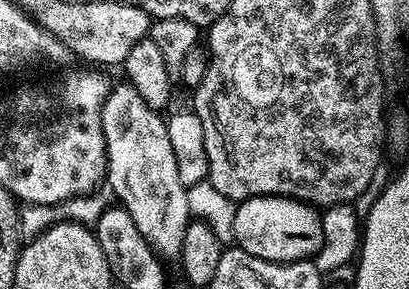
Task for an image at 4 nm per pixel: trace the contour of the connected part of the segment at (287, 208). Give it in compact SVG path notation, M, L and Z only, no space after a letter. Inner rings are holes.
M258 195L238 204L233 222L233 233L235 234L234 246L240 247L242 251L253 257L261 257L270 263L311 261L316 258L314 255L318 251L324 250L320 212L309 203L303 203L300 199L289 199L285 195Z

